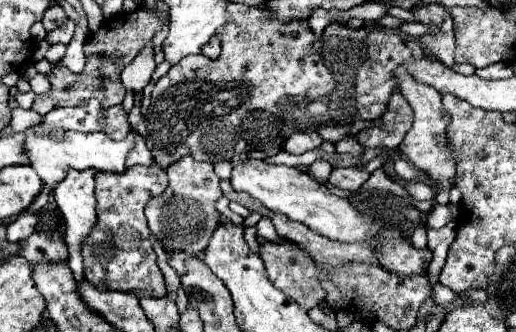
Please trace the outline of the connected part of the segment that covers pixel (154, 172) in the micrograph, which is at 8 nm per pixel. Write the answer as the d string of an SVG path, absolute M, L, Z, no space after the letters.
M132 166L122 176L114 176L112 172L100 172L96 176L96 212L98 212L98 222L92 230L92 234L84 240L82 256L84 256L84 272L86 280L94 284L98 290L118 290L118 292L148 292L152 298L162 298L166 294L164 286L164 276L156 264L156 254L152 250L150 242L150 232L144 216L144 206L146 202L154 196L164 192L168 186L168 176L166 170L160 166Z

